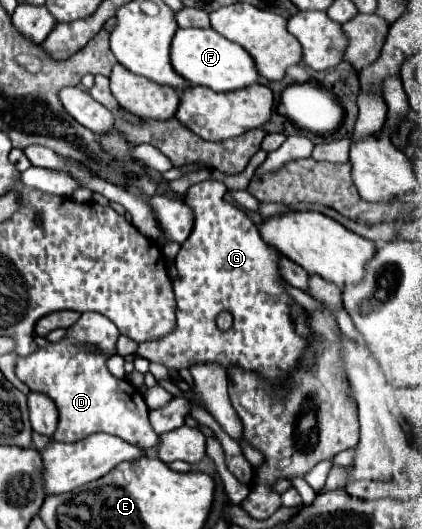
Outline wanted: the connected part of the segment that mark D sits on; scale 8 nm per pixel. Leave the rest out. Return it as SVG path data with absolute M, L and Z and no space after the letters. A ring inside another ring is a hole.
M82 313L82 317L68 328L66 339L16 361L16 375L30 387L30 391L46 393L54 399L60 411L58 429L52 439L74 443L92 433L104 431L144 449L156 445L158 435L154 435L154 429L150 427L144 395L140 395L130 381L114 377L104 365L104 353L114 353L116 339L118 329L112 327L110 319L98 313ZM88 344L98 345L102 353L90 353L86 347Z

